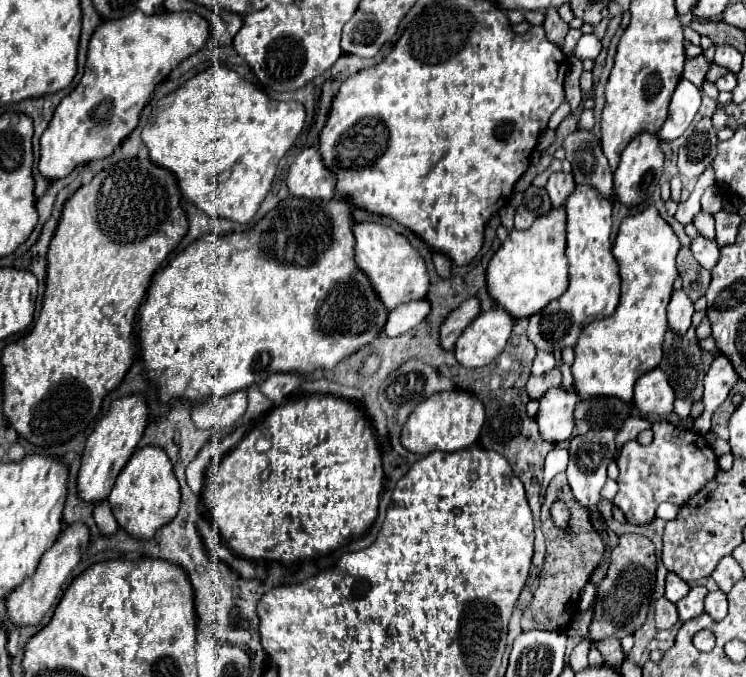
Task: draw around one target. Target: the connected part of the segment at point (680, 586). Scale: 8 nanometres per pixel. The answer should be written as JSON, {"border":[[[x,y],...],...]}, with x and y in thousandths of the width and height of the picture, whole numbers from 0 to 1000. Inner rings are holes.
{"border":[[[895,848],[893,851],[893,883],[901,889],[901,892],[909,892],[912,889],[912,883],[917,883],[917,877],[922,877],[922,871],[925,871],[925,866],[914,857],[914,854],[909,854],[906,848]]]}

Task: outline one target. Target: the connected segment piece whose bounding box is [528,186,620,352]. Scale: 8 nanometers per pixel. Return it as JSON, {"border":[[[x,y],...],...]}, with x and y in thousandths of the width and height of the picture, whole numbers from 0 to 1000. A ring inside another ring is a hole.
{"border":[[[772,275],[772,281],[759,295],[761,313],[761,363],[759,378],[764,387],[764,422],[761,428],[740,443],[729,458],[710,467],[708,502],[729,520],[769,514],[777,490],[796,473],[818,467],[831,440],[831,411],[828,390],[820,381],[818,334],[820,334],[820,292],[807,292],[796,275]]]}

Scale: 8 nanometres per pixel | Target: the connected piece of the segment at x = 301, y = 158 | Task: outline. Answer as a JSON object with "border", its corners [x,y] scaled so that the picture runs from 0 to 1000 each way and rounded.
{"border":[[[408,219],[394,233],[383,269],[397,292],[442,295],[450,287],[450,260],[434,245],[426,219]]]}

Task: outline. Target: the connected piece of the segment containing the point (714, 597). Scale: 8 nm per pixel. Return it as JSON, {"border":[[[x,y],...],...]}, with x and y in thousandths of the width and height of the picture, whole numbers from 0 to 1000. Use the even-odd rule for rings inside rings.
{"border":[[[952,874],[944,886],[944,895],[946,895],[946,904],[957,913],[957,916],[968,916],[973,907],[976,907],[976,886],[973,886],[973,877],[971,874]]]}

